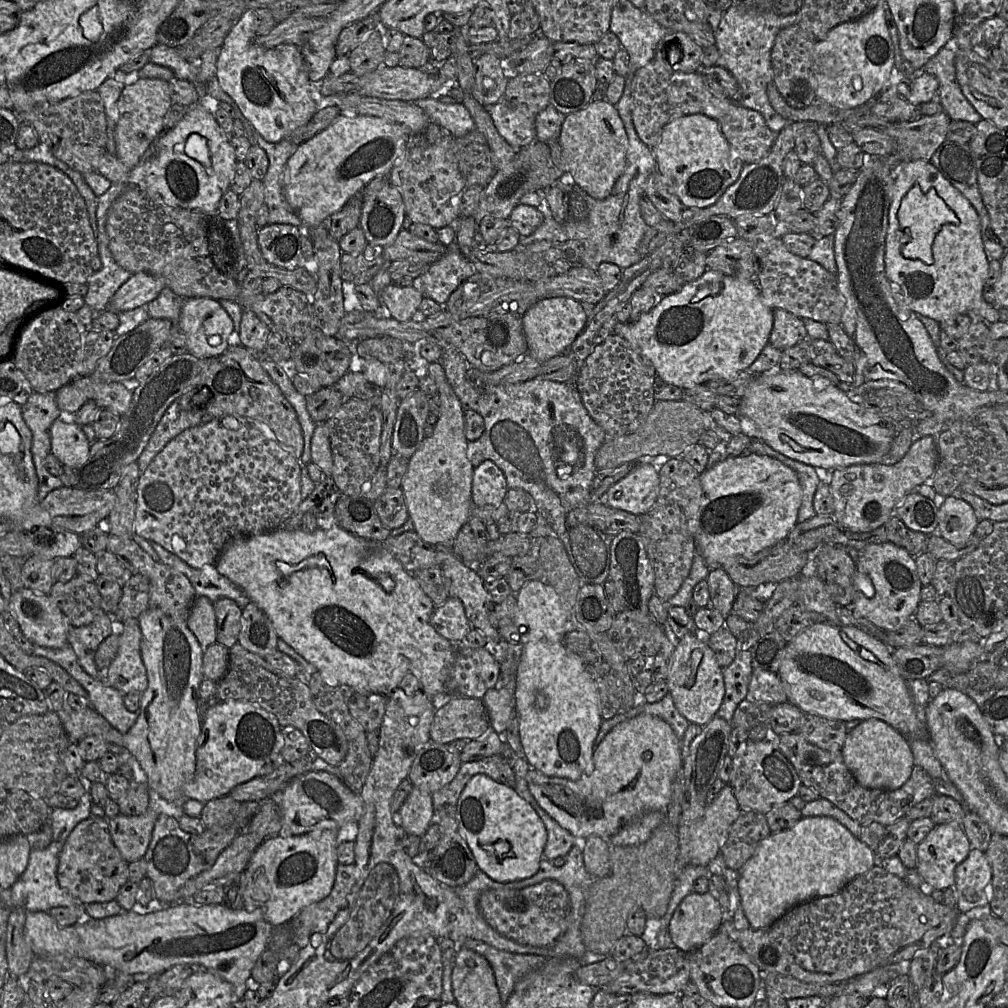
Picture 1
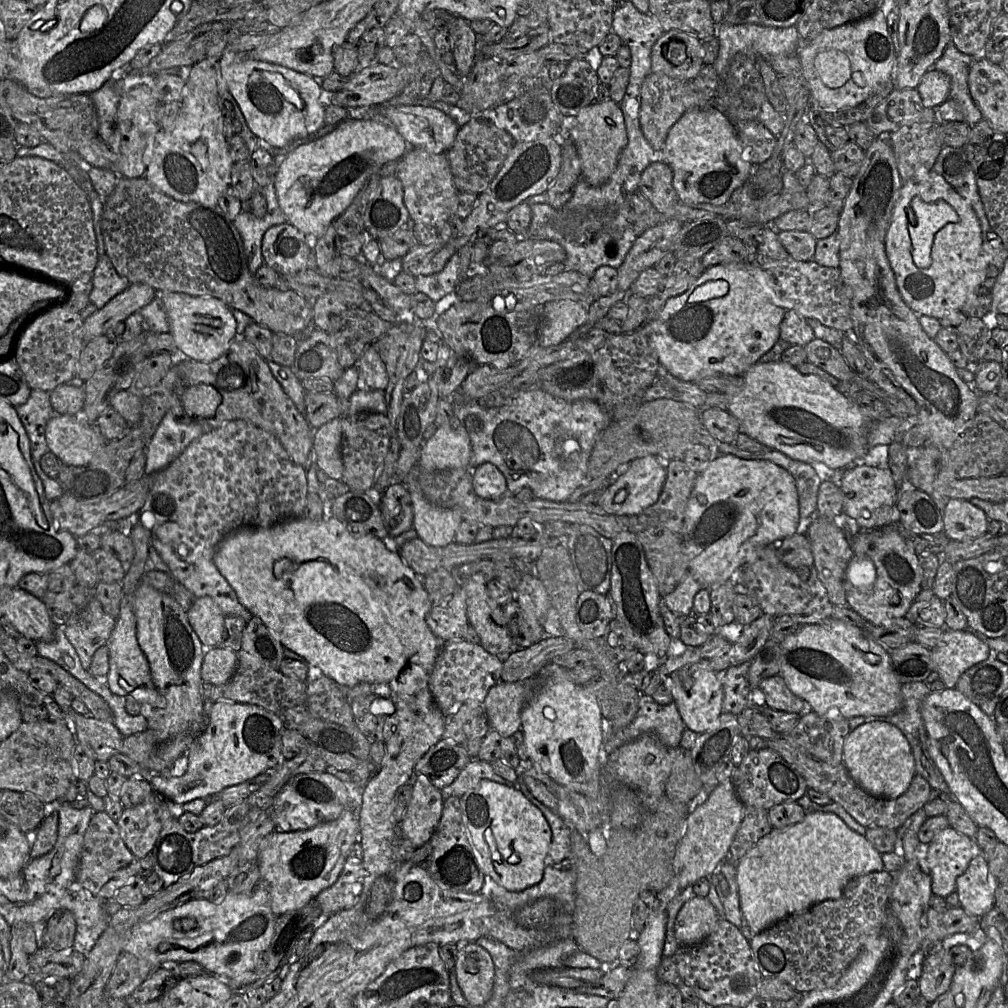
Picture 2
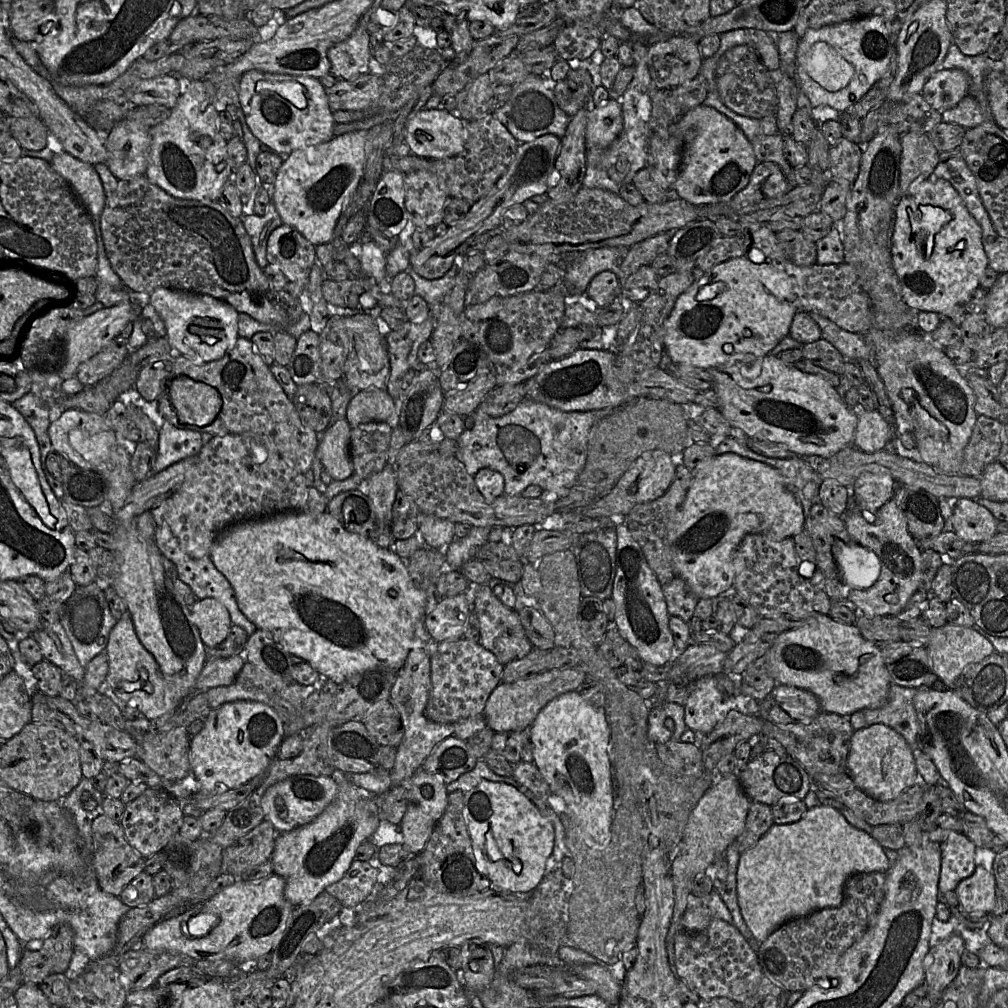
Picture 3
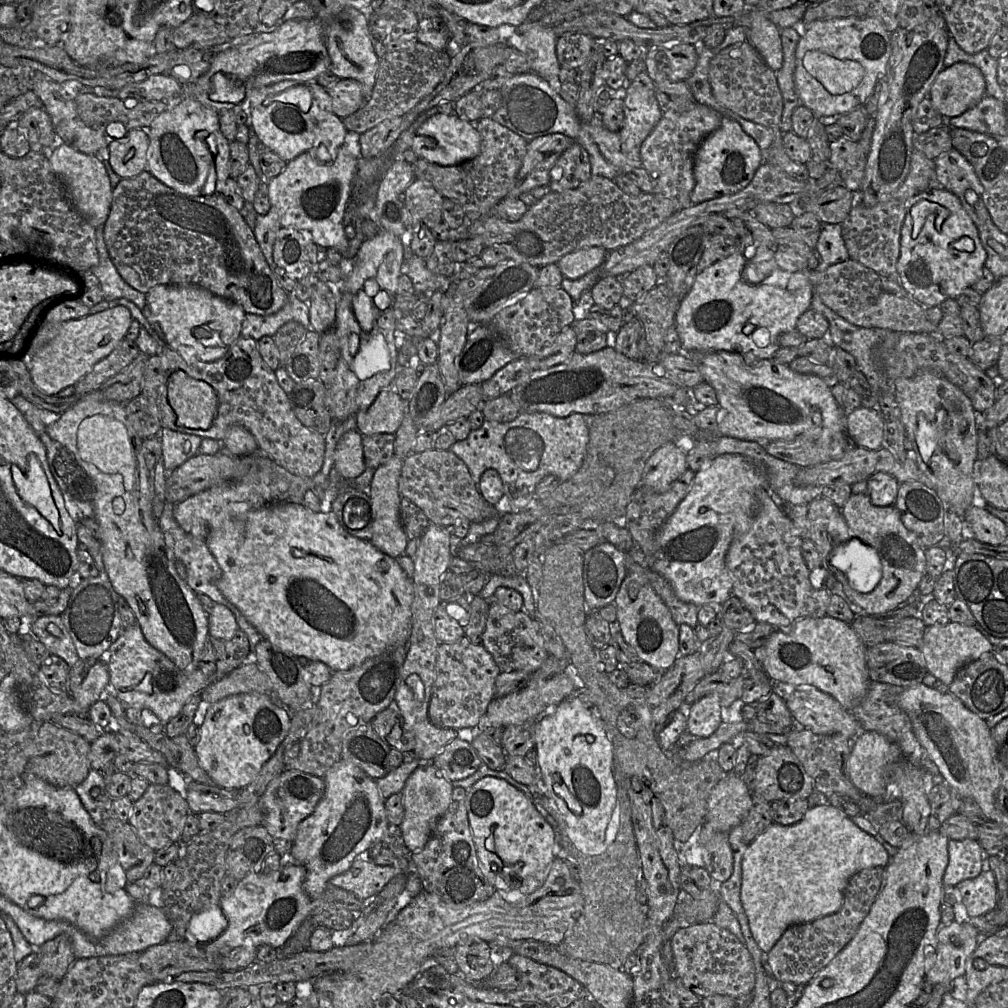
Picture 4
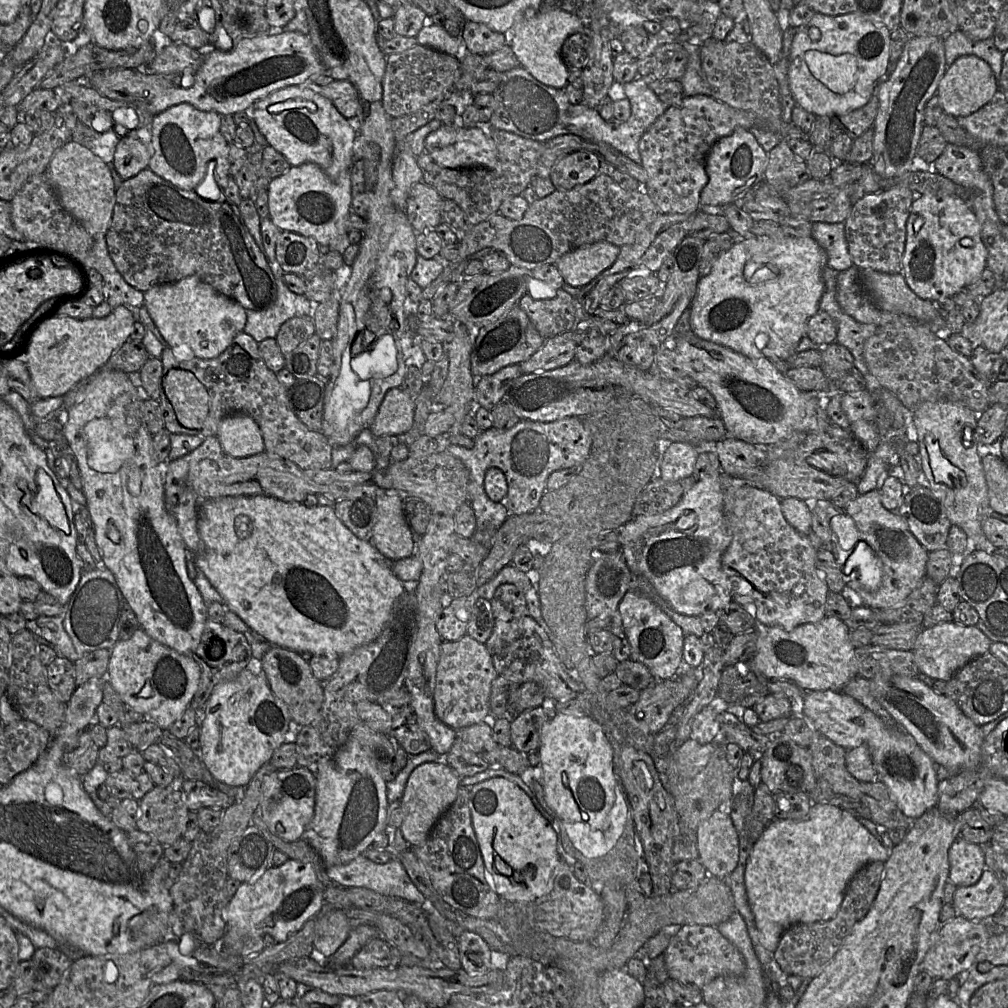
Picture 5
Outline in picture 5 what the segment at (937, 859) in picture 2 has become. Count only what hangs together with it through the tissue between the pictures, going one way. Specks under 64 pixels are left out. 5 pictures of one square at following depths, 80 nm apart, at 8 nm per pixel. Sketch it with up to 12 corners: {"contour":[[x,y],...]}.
{"contour":[[958,836],[948,852],[956,887],[978,882],[984,846]]}

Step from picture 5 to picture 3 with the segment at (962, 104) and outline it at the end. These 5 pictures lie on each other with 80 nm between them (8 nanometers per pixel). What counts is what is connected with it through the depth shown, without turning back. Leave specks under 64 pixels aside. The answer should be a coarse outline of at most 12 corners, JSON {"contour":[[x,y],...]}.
{"contour":[[939,69],[921,95],[936,111],[955,107],[969,92],[961,69]]}

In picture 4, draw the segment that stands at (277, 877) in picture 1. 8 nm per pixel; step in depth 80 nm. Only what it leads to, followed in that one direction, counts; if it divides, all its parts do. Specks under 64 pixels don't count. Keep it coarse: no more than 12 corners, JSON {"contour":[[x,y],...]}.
{"contour":[[340,760],[289,861],[320,897],[389,824],[376,780]]}

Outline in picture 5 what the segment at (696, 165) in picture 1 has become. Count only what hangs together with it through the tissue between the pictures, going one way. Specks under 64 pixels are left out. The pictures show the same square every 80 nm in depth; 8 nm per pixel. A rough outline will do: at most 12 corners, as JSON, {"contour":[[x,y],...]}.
{"contour":[[749,129],[706,157],[700,206],[724,206],[763,180],[767,153]]}

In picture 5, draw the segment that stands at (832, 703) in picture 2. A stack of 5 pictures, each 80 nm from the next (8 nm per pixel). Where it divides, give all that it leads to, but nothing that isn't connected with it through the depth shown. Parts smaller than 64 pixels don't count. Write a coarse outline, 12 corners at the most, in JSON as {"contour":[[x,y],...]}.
{"contour":[[825,616],[757,627],[754,666],[802,691],[857,675],[850,629]]}

